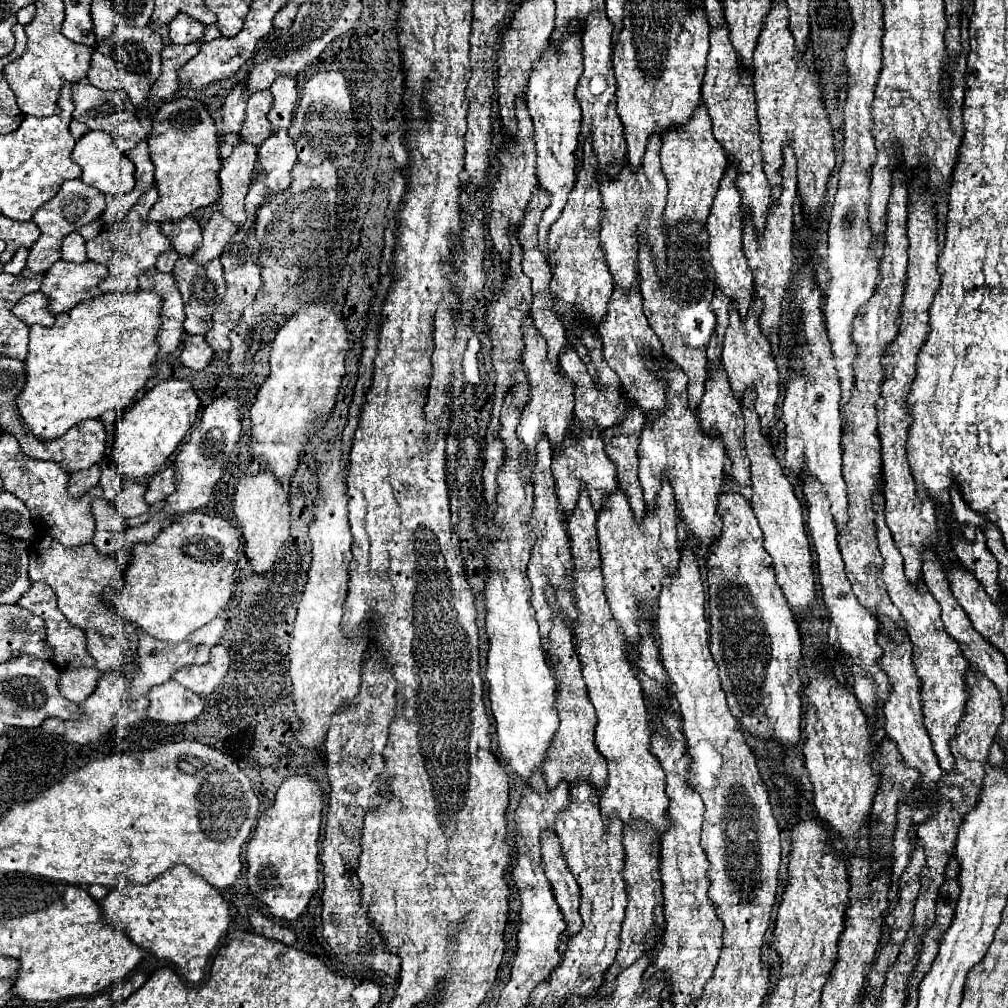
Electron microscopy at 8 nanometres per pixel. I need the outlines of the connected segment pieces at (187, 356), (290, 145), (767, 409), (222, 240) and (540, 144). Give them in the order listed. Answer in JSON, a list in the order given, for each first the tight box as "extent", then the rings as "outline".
[{"extent":[181,336,213,370],"outline":[[[187,336],[181,352],[181,362],[191,370],[203,370],[213,358],[213,350],[207,346],[205,336]]]},{"extent":[247,128,297,210],"outline":[[[285,128],[277,130],[259,148],[259,178],[255,178],[247,194],[247,210],[257,210],[267,198],[291,184],[291,168],[297,162],[295,142]]]},{"extent":[721,306,779,436],"outline":[[[735,306],[729,308],[729,328],[727,328],[725,340],[723,340],[721,362],[725,366],[731,390],[733,390],[737,400],[743,400],[743,394],[749,388],[753,388],[757,392],[755,410],[757,410],[759,420],[761,420],[761,432],[765,436],[769,436],[771,424],[773,424],[773,418],[775,418],[775,404],[777,404],[777,396],[779,396],[779,372],[777,372],[775,360],[773,360],[773,354],[771,354],[771,344],[761,334],[761,324],[759,324],[759,318],[757,318],[759,314],[751,314],[751,312],[753,312],[753,306],[749,310],[747,320],[741,320]]]},{"extent":[191,212,235,266],"outline":[[[215,212],[207,222],[207,226],[203,228],[203,244],[191,256],[191,260],[195,260],[199,266],[205,266],[207,262],[219,258],[219,254],[223,252],[223,246],[229,242],[233,234],[235,234],[235,228],[231,226],[231,222],[227,222],[227,218],[221,218],[221,214]]]},{"extent":[527,38,583,258],"outline":[[[567,38],[563,42],[563,58],[555,58],[555,48],[551,46],[547,54],[535,62],[535,68],[531,72],[529,88],[527,88],[527,108],[533,118],[535,126],[535,144],[537,144],[537,180],[539,186],[549,194],[549,208],[543,212],[541,224],[539,224],[539,250],[549,258],[549,230],[551,224],[559,220],[567,196],[575,186],[575,150],[579,146],[579,134],[581,134],[581,106],[575,96],[577,80],[583,72],[583,56],[581,56],[581,44],[575,42],[575,38]]]}]

